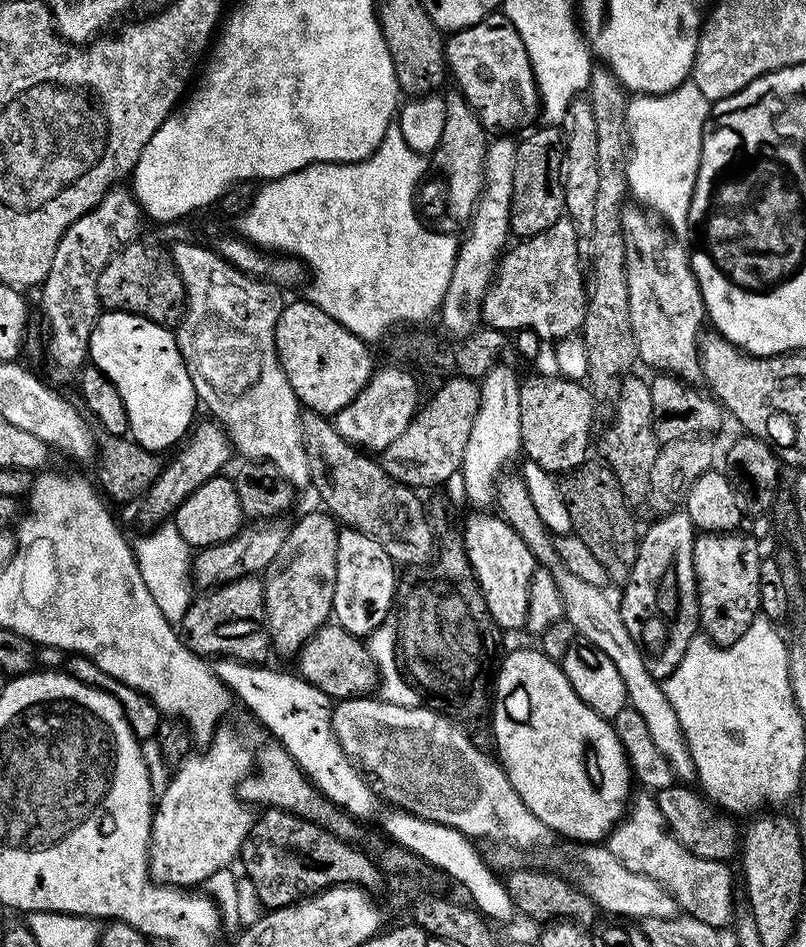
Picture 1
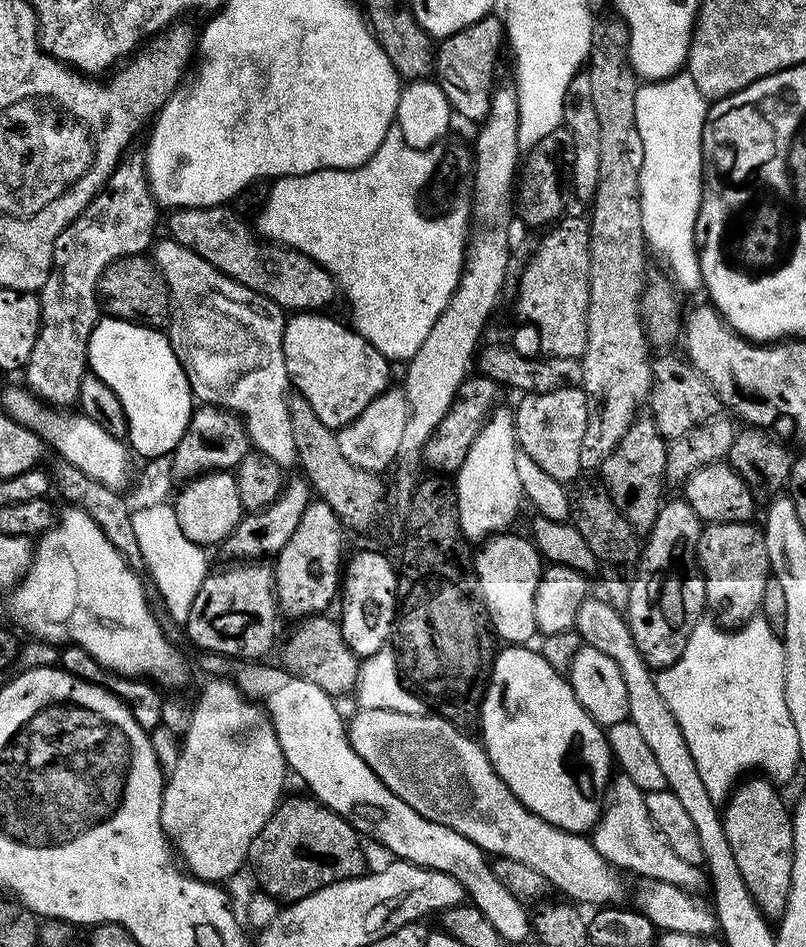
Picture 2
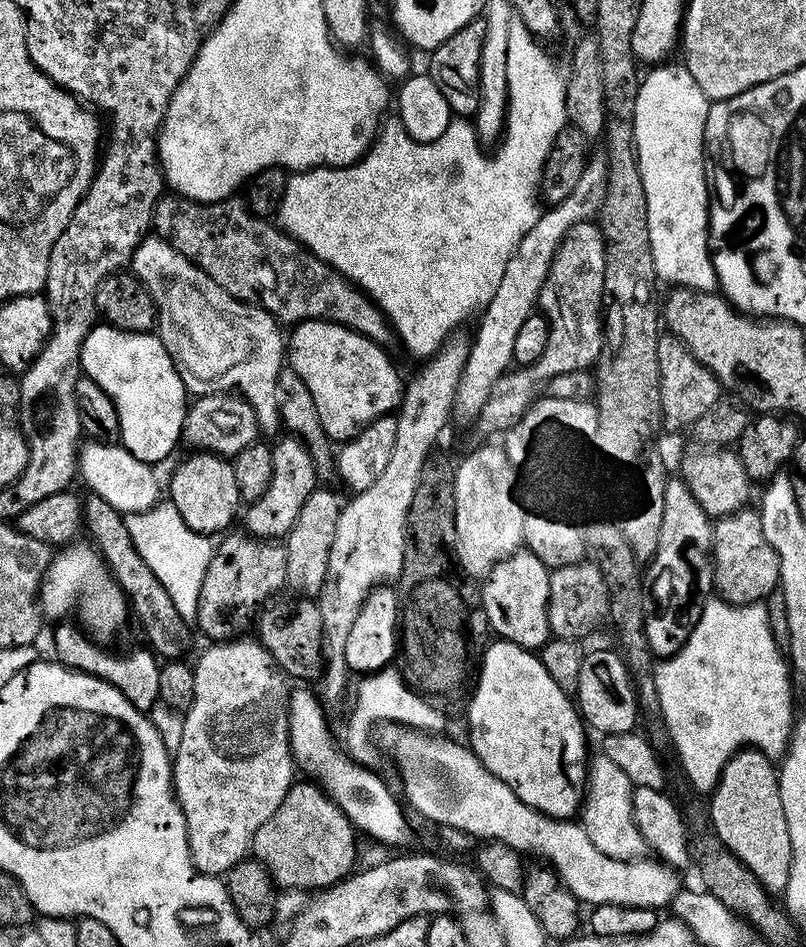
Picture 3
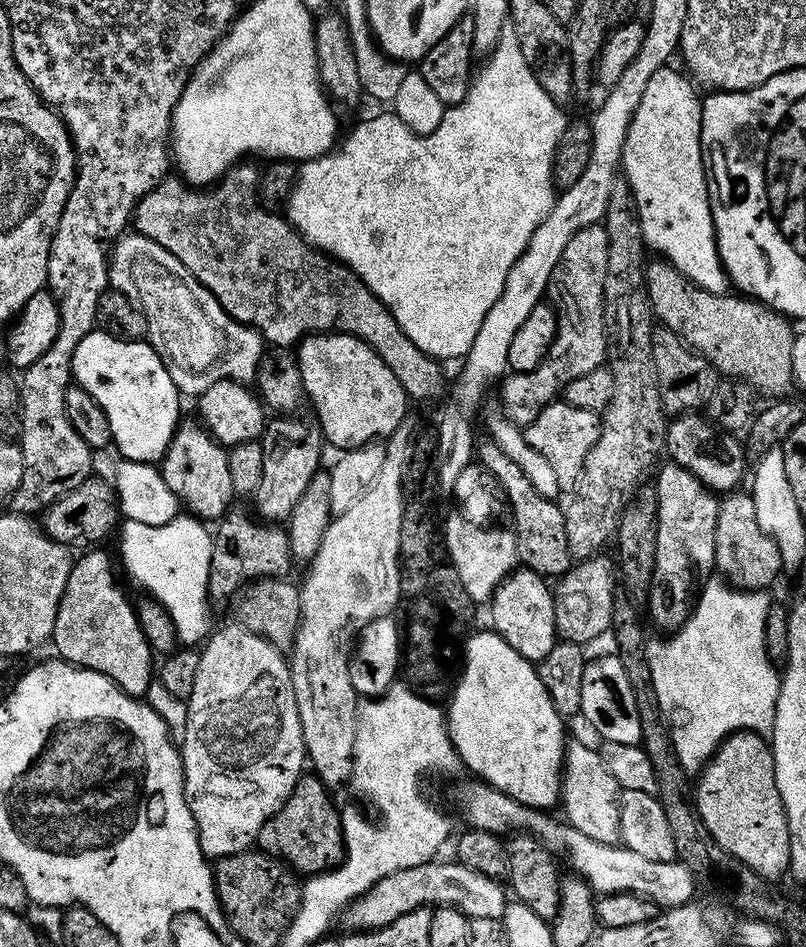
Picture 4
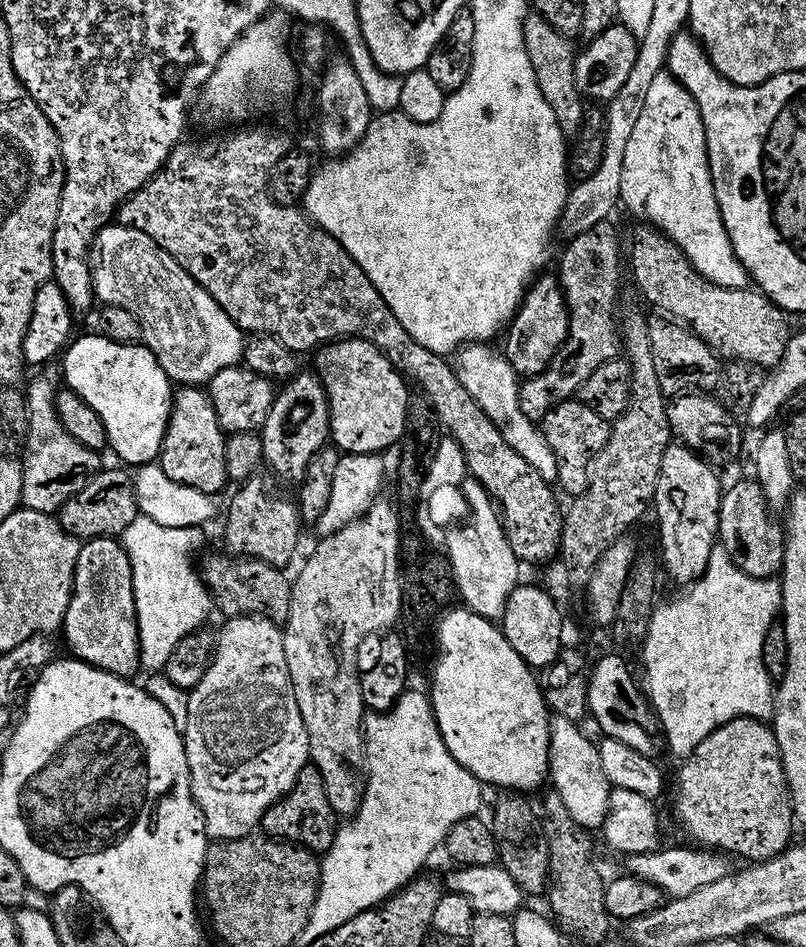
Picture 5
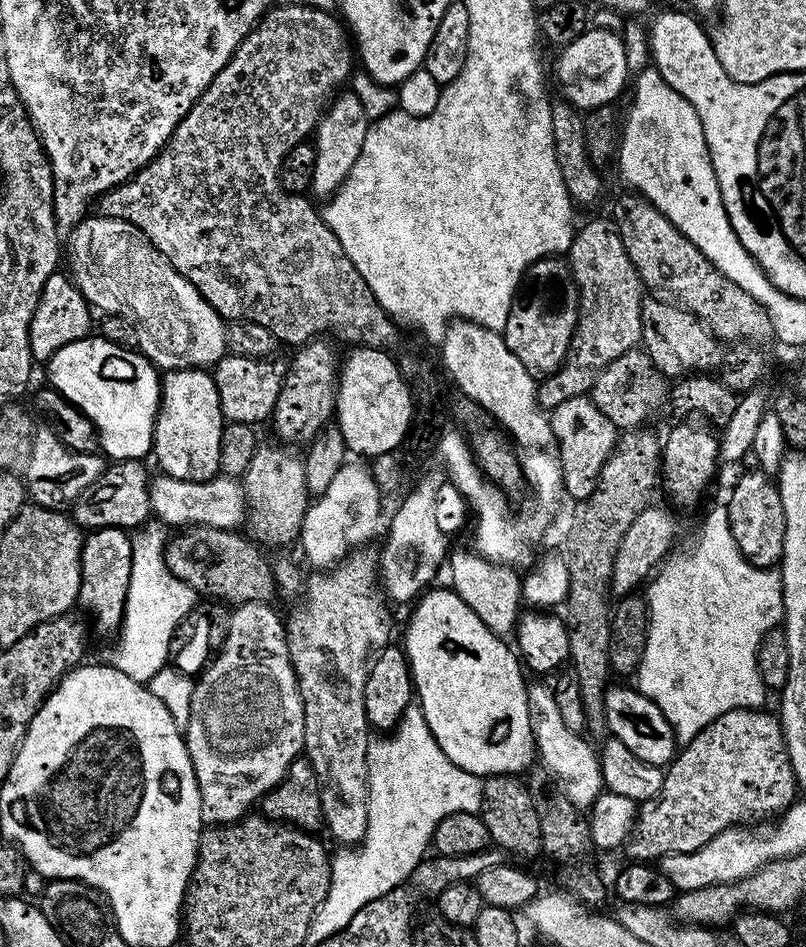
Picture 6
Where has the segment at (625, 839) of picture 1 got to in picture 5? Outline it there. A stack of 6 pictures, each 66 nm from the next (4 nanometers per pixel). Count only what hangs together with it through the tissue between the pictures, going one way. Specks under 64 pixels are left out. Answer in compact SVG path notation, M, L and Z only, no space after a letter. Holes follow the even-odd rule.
M553 713L549 717L549 739L548 739L548 768L549 779L553 788L562 798L572 820L587 830L601 829L609 806L609 794L611 784L601 770L600 749L597 743L593 742L580 730L572 720L562 715Z

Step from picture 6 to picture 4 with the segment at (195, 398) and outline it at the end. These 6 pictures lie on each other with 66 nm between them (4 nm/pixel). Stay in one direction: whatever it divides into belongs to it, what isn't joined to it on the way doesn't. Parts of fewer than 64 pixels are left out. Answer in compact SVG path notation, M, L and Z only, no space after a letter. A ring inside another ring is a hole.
M184 422L177 427L162 457L162 475L166 486L170 486L191 515L205 522L216 522L229 511L234 481L230 478L228 453L225 445L212 439L203 424Z

